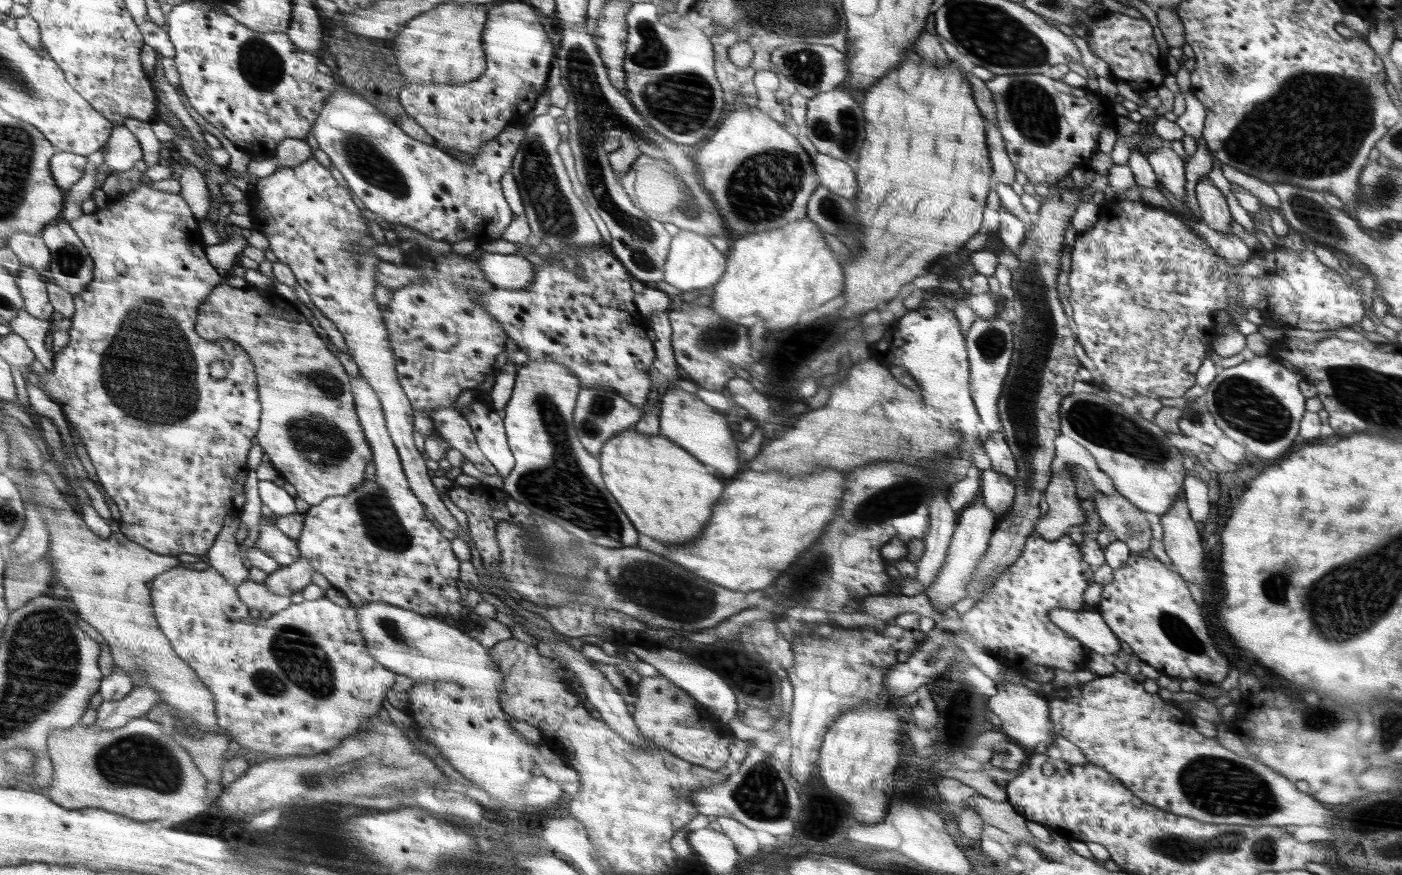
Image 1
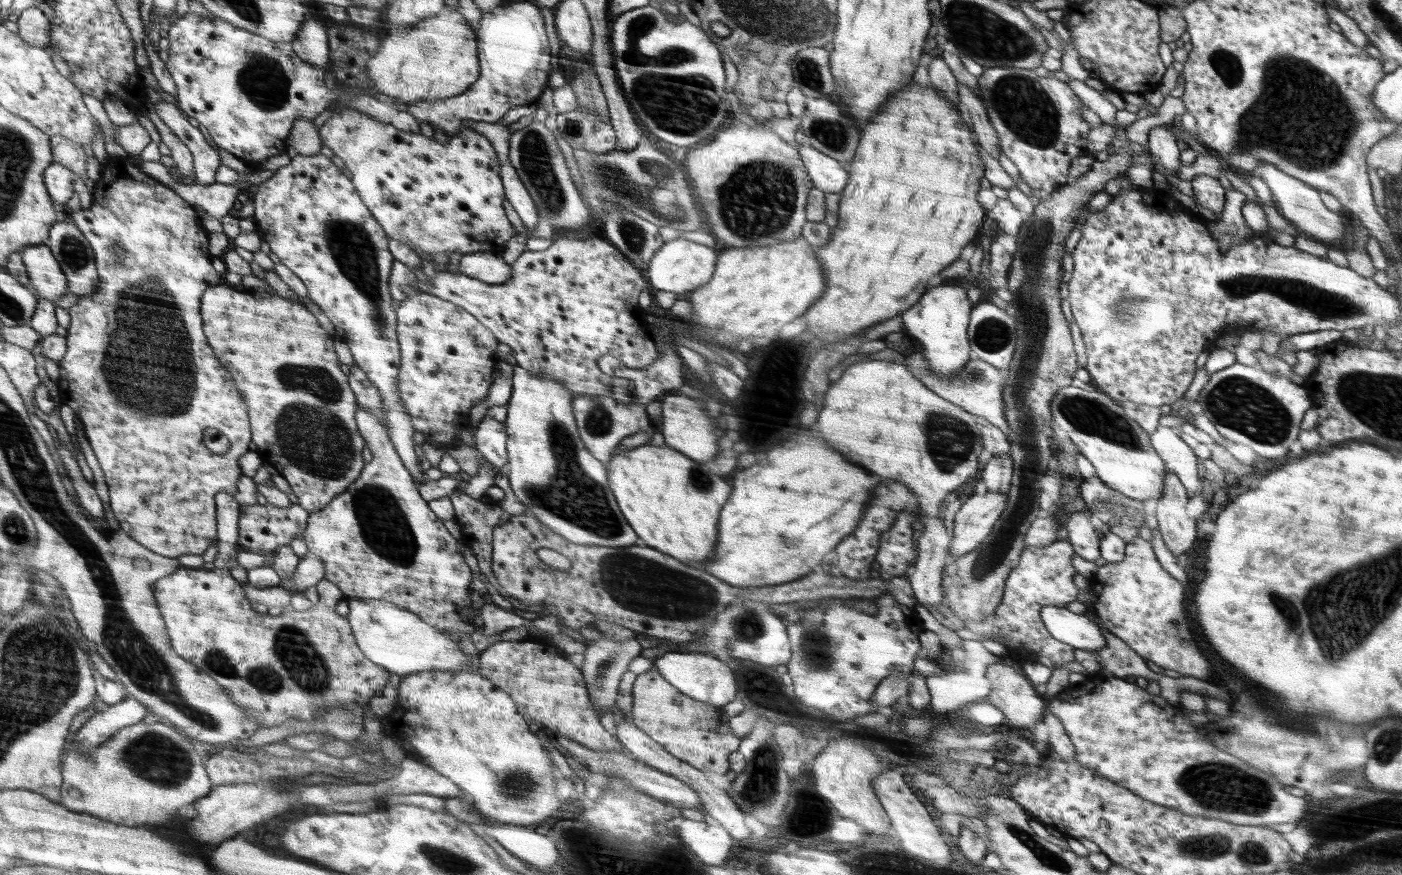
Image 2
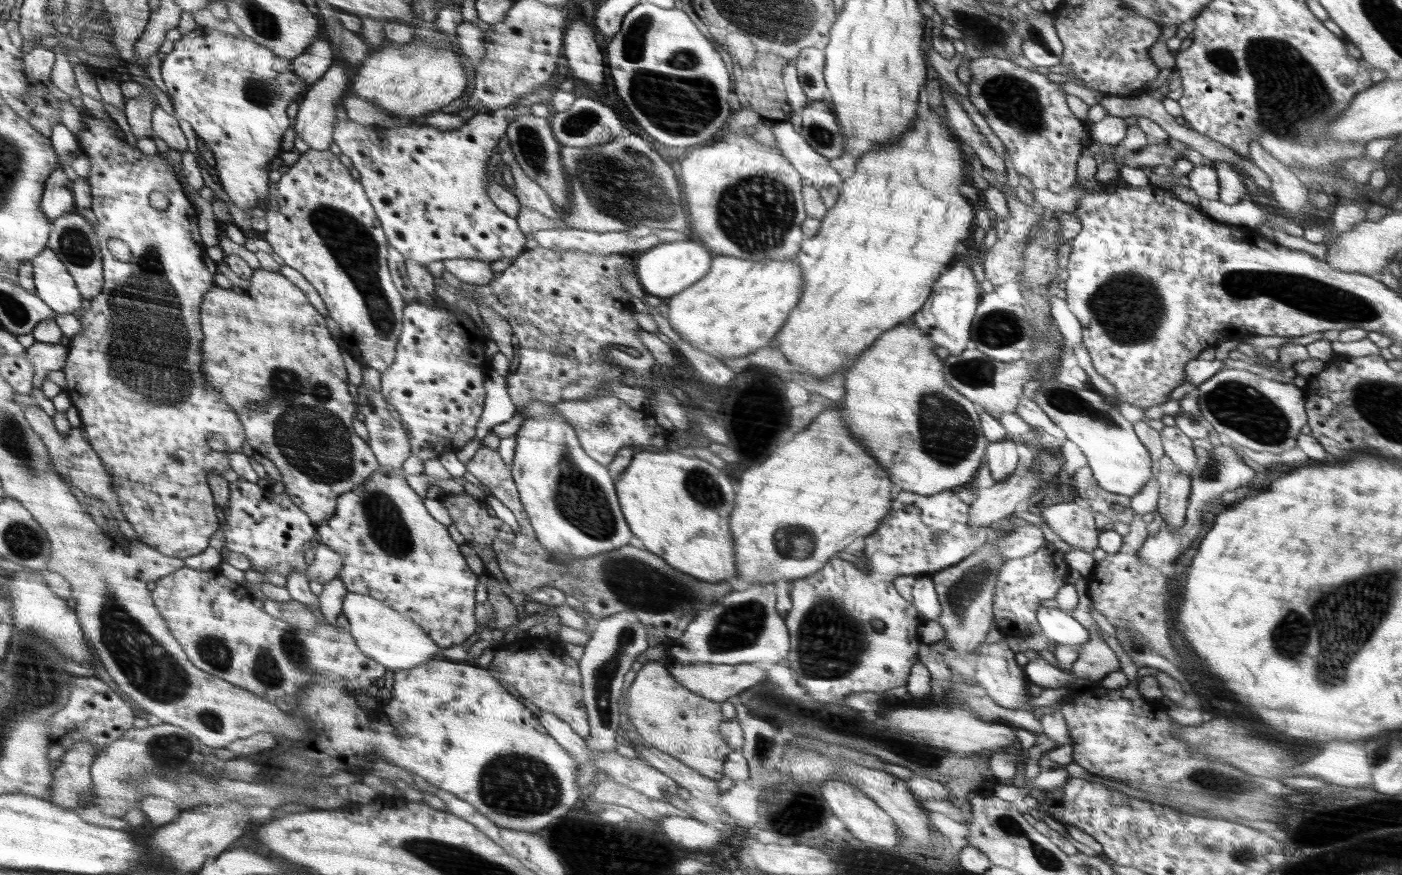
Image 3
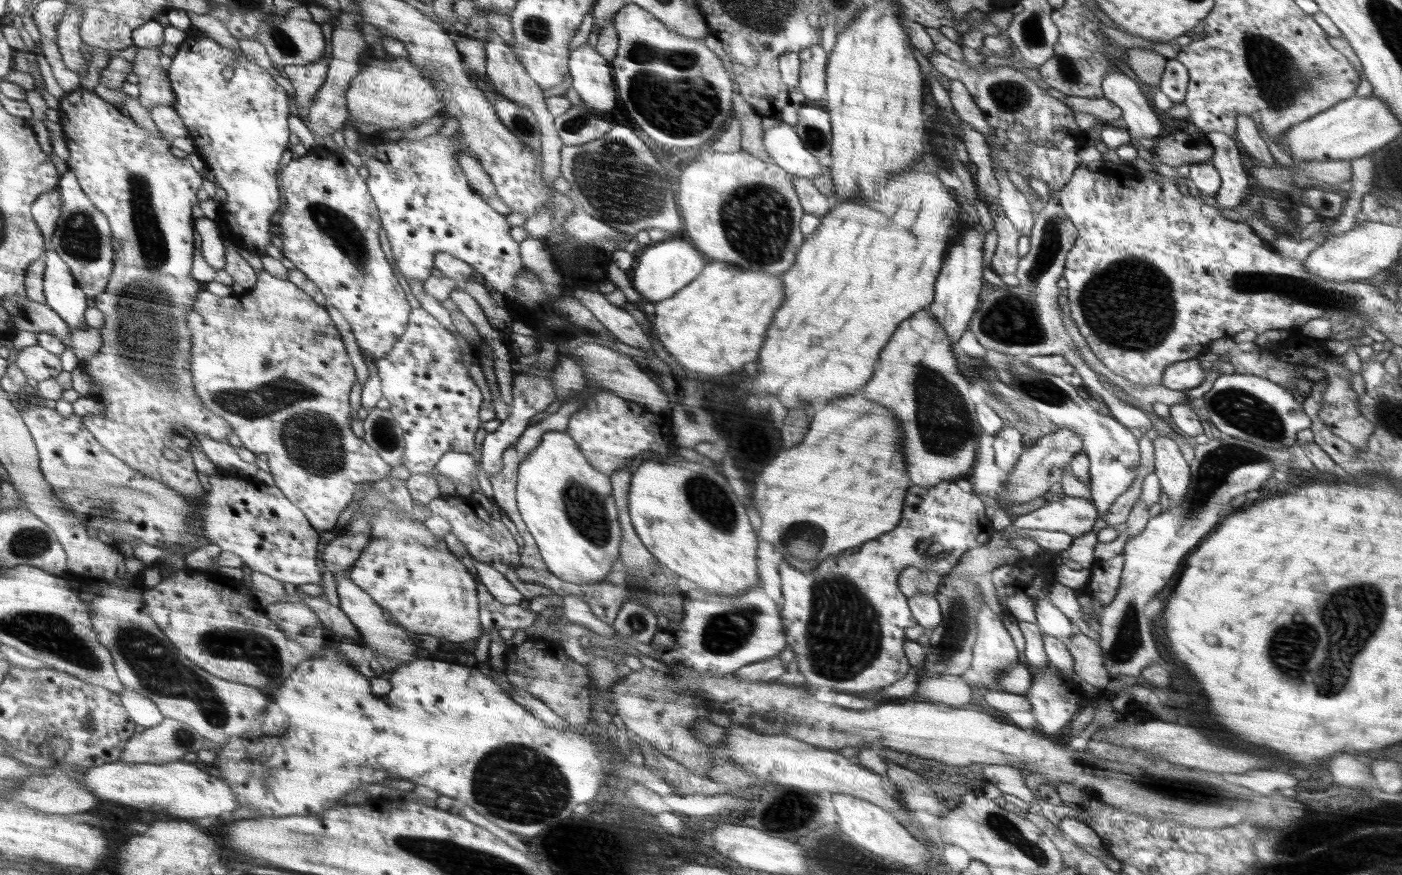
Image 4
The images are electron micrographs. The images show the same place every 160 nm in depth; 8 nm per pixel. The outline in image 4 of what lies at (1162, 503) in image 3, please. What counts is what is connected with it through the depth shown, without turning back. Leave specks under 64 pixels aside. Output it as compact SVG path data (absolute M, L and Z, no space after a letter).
M1161 434L1155 440L1154 458L1155 469L1161 490L1164 491L1172 505L1179 505L1187 493L1190 481L1191 470L1186 463L1178 444L1169 437Z

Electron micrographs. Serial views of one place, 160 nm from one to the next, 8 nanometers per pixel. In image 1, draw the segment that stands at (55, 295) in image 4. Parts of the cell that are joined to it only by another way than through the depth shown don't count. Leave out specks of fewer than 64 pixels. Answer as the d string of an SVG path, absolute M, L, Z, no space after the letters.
M16 232L8 238L7 247L19 256L23 266L32 266L42 277L49 278L49 264L51 254L44 245L41 234L28 234Z

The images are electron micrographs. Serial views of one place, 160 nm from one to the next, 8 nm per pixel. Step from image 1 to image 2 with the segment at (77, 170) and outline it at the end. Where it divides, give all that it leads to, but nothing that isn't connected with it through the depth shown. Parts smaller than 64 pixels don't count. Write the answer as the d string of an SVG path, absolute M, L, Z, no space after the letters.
M50 164L43 176L48 195L50 195L54 209L58 214L58 220L62 222L70 219L70 212L66 208L66 203L74 195L73 187L75 181L78 180L77 174L60 164Z

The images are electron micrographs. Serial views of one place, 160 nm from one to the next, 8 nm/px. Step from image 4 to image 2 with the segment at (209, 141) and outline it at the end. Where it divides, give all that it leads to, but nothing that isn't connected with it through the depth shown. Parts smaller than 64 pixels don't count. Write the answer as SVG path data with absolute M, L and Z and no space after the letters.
M188 11L183 16L173 15L172 26L166 35L169 40L169 59L165 63L166 70L170 72L174 84L176 84L176 99L179 109L189 116L190 118L196 118L198 124L206 133L206 137L210 143L217 149L228 150L230 154L233 154L246 164L261 163L261 161L270 158L270 156L276 156L276 154L283 154L282 146L284 146L284 140L288 138L288 132L290 128L294 127L296 119L309 118L314 120L321 112L324 112L328 107L333 105L334 100L340 96L340 90L336 88L332 89L332 92L324 86L324 71L322 67L318 67L314 64L308 64L307 61L300 60L299 56L295 55L295 51L291 43L288 42L272 42L262 36L258 36L256 33L248 32L248 29L238 28L236 25L230 24L226 20L222 20L218 15L209 12L208 15L200 16L196 13L190 13Z

